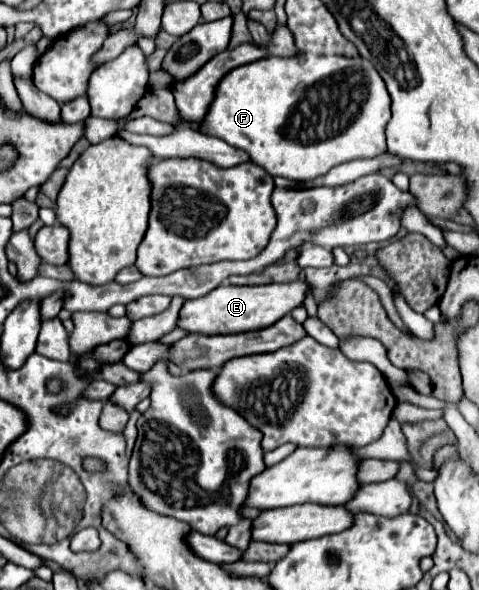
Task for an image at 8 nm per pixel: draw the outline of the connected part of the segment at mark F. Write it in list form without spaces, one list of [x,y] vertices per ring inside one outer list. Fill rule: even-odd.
[[[298,51],[288,59],[266,57],[232,69],[216,89],[216,101],[210,105],[210,111],[202,121],[202,133],[220,137],[228,145],[244,149],[250,159],[264,167],[272,177],[310,181],[340,163],[382,155],[386,151],[384,127],[388,119],[390,95],[370,61],[364,61],[362,57],[348,59]]]

